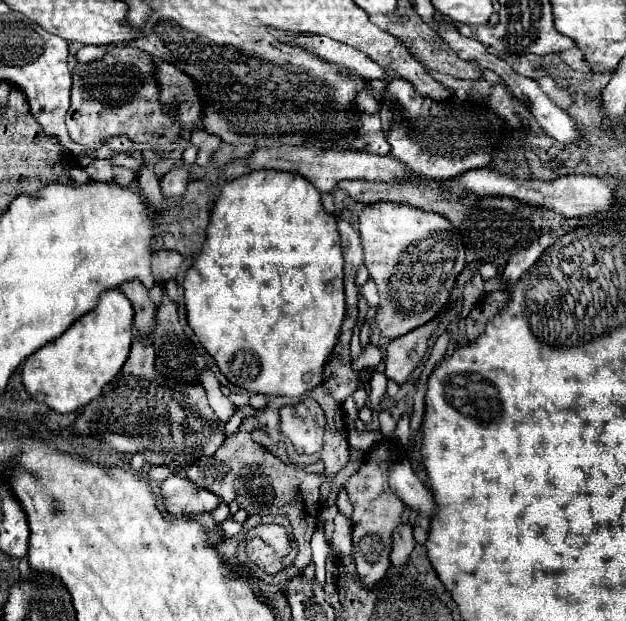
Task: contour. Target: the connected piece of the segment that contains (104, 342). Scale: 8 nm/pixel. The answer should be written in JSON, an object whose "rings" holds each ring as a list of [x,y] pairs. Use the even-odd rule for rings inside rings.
{"rings":[[[120,290],[102,292],[92,312],[84,314],[64,334],[42,346],[24,362],[22,380],[26,392],[60,414],[86,406],[126,362],[132,344],[132,326],[134,312],[130,300]]]}

